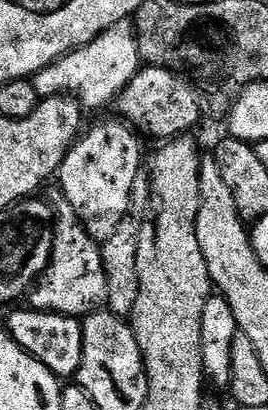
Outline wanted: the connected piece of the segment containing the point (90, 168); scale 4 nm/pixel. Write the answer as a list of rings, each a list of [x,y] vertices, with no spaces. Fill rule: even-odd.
[[[116,117],[105,123],[96,123],[87,131],[88,128],[77,138],[62,161],[58,180],[60,179],[60,187],[64,190],[63,198],[74,209],[86,230],[102,245],[107,239],[114,237],[118,225],[122,225],[122,221],[133,210],[132,194],[136,191],[136,178],[140,175],[141,136],[127,122]]]

